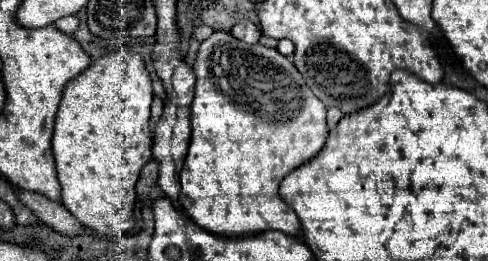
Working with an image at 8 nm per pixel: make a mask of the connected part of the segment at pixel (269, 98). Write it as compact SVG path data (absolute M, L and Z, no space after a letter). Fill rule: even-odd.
M214 30L210 38L206 38L196 54L196 60L192 64L192 72L196 74L196 84L194 84L194 98L190 108L190 144L188 144L188 152L184 158L184 166L180 170L180 196L178 196L178 204L180 208L192 218L194 224L198 224L200 228L204 228L206 232L212 234L234 234L234 236L242 236L242 234L256 234L260 230L280 230L284 234L296 236L300 234L300 222L298 216L294 214L292 208L288 208L280 196L278 196L278 184L280 180L292 172L294 168L298 168L300 164L308 162L310 156L316 156L316 152L324 146L324 140L328 136L328 126L326 126L326 106L310 92L310 88L306 86L304 78L300 76L300 72L296 70L296 66L282 56L278 50L274 48L266 48L262 44L244 44L242 40L236 40L230 32L226 30Z

